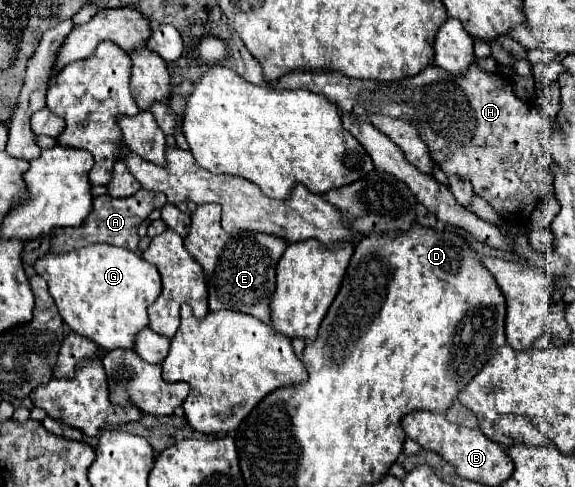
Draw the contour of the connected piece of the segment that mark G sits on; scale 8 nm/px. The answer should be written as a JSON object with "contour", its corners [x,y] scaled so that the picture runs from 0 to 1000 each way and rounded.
{"contour":[[[163,499],[104,524],[83,520],[63,532],[59,552],[80,573],[111,663],[118,663],[125,680],[160,696],[177,721],[205,713],[226,717],[237,684],[257,667],[257,626],[264,626],[282,598],[278,561],[268,544],[233,515],[188,499]]]}

